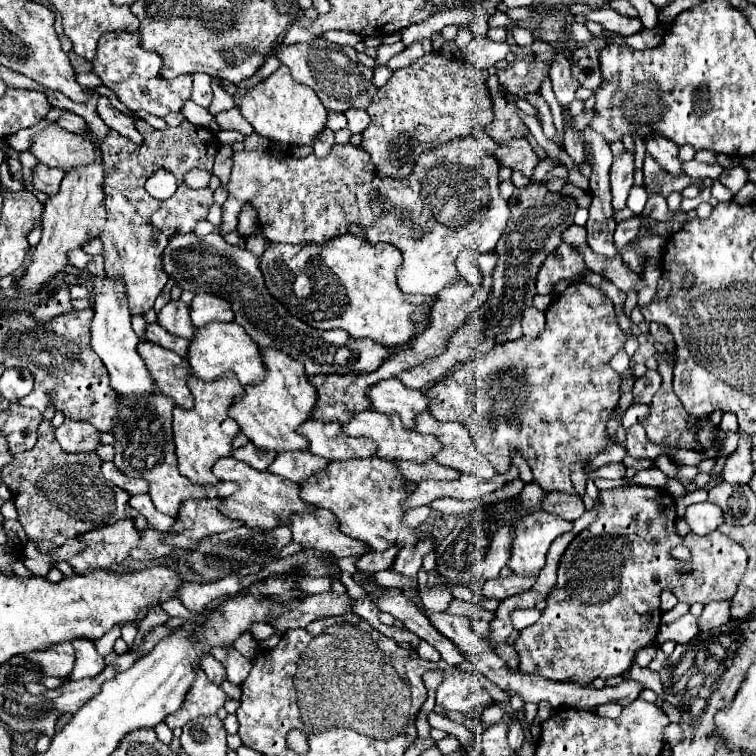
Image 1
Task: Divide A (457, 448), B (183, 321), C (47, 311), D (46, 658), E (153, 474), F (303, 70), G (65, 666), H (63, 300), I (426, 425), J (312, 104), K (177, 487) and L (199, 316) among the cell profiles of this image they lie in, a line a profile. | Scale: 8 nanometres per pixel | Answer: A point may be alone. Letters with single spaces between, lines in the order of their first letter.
A I
B
C H
D G
E K
F
J
L

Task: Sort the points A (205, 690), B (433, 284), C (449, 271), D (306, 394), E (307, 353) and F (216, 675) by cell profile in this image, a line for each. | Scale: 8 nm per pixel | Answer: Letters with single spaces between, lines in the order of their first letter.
A
B C
D
E
F

